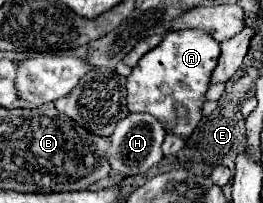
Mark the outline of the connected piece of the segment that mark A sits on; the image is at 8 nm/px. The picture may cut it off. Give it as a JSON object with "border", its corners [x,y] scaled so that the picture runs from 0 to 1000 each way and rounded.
{"border":[[[726,138],[643,158],[620,207],[559,256],[483,384],[483,532],[490,552],[582,562],[635,650],[719,670],[764,591],[772,463],[795,433],[802,355],[825,325],[833,217],[802,167]]]}

